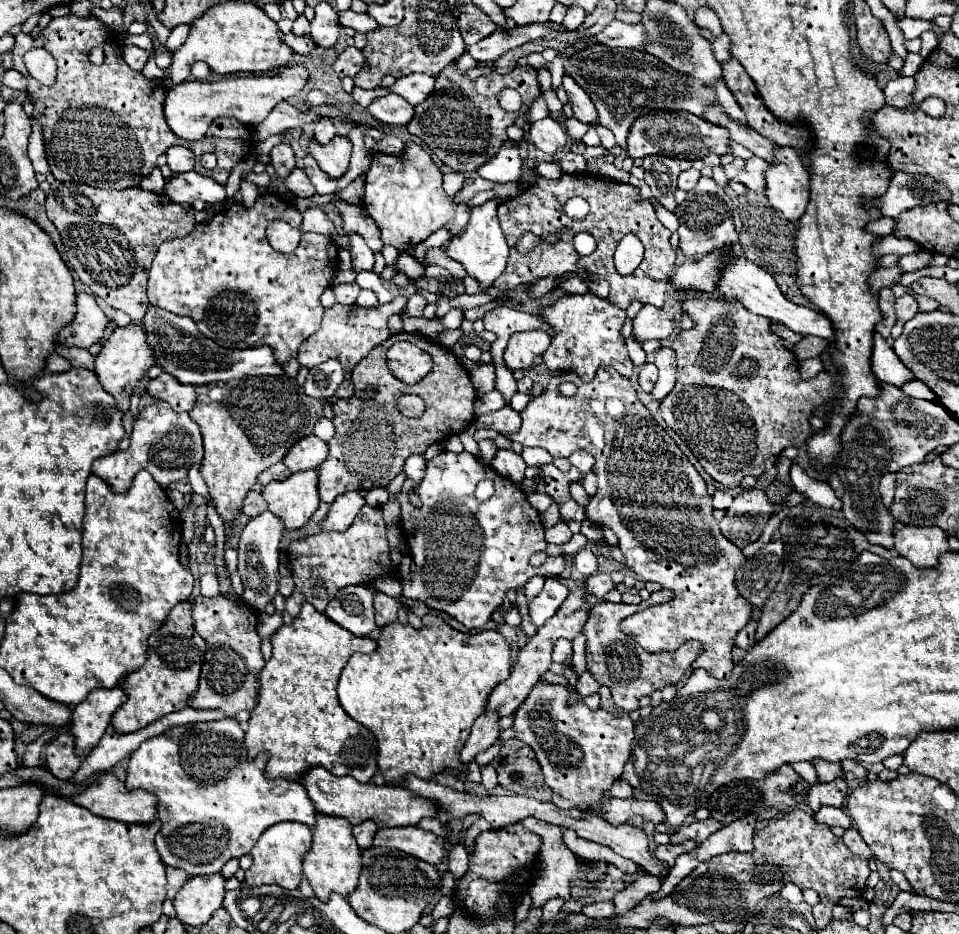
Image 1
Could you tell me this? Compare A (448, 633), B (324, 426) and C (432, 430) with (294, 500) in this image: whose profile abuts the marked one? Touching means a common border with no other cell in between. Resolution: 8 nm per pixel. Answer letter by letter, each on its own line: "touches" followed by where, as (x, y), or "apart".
A: apart
B: apart
C: touches (316, 485)

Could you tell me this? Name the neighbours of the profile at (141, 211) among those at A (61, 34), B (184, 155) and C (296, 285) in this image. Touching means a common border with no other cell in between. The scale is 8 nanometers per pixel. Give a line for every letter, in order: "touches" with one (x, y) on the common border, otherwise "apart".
A: touches (96, 186)
B: apart
C: touches (153, 259)

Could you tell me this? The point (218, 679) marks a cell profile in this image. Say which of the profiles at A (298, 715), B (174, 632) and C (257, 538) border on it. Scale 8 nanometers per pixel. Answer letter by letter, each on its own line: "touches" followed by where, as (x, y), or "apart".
A: touches (258, 687)
B: touches (204, 652)
C: touches (249, 605)

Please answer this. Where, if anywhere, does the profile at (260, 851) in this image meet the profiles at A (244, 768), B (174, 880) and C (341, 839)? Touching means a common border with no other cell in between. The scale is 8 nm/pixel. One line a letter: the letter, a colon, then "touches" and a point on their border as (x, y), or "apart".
A: touches (277, 823)
B: apart
C: touches (306, 853)

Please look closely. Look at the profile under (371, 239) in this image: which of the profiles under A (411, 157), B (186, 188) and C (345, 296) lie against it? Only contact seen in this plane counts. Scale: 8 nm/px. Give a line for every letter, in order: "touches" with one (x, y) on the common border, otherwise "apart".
A: touches (374, 223)
B: apart
C: apart

